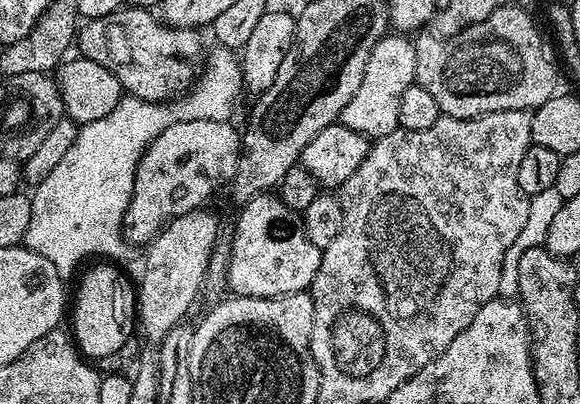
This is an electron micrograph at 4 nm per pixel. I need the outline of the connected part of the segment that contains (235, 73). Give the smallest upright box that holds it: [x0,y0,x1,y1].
[23,46,245,277]

